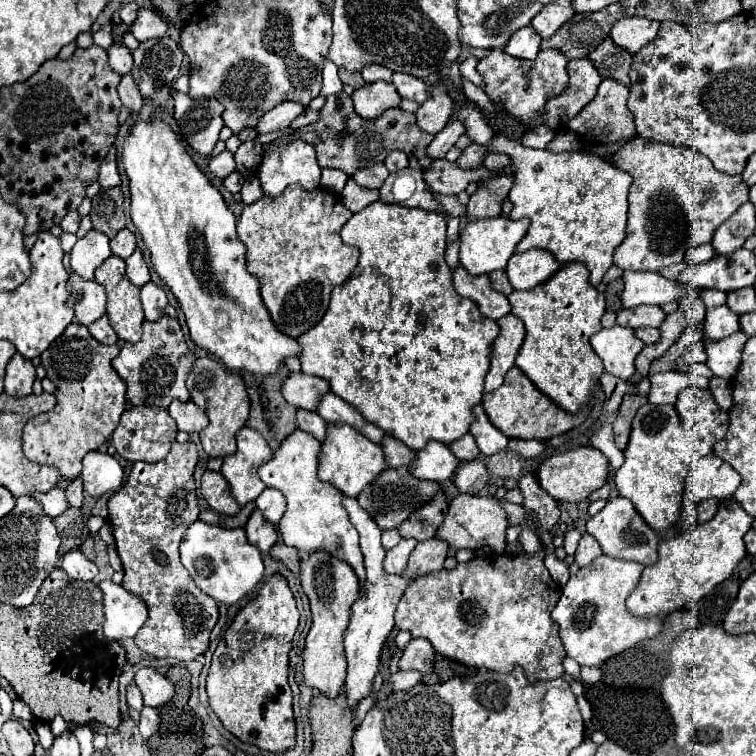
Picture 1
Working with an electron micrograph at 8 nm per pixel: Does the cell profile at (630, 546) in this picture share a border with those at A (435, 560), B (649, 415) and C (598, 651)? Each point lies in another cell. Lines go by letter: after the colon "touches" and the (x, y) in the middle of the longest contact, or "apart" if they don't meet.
A: apart
B: touches (639, 513)
C: touches (624, 559)

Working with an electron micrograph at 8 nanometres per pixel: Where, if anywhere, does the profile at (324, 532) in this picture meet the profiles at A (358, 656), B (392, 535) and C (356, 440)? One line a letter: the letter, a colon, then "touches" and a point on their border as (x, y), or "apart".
A: touches (358, 537)
B: apart
C: touches (321, 478)

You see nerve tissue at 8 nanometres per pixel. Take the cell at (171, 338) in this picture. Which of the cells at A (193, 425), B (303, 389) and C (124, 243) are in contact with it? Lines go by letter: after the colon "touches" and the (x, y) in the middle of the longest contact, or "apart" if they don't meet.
A: touches (177, 399)
B: apart
C: apart

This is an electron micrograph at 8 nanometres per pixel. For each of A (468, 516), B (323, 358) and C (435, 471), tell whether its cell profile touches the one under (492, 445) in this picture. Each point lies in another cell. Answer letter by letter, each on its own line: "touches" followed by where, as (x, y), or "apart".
A: apart
B: touches (474, 416)
C: apart

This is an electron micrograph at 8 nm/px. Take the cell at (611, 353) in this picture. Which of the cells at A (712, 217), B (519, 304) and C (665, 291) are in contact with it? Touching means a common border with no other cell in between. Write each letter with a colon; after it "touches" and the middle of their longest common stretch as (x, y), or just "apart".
A: apart
B: touches (595, 351)
C: apart

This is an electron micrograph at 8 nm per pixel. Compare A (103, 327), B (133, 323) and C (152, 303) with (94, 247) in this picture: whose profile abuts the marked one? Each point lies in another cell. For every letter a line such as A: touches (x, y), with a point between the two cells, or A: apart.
A: apart
B: touches (101, 265)
C: apart

